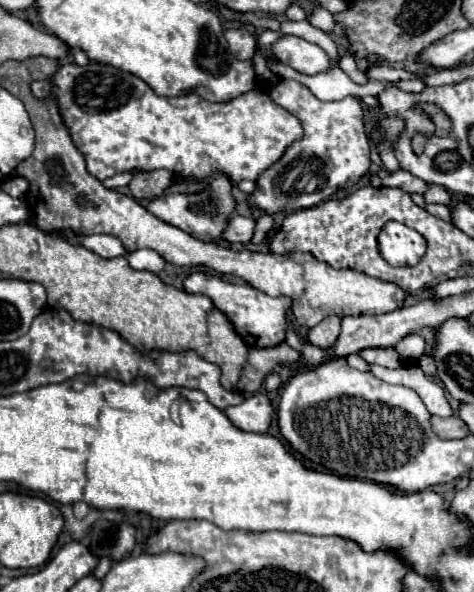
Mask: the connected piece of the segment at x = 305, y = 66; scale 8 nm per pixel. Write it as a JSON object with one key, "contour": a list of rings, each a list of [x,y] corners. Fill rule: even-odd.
{"contour":[[[282,35],[272,49],[280,63],[290,65],[304,75],[318,75],[330,69],[330,57],[326,55],[326,51],[300,37]]]}

